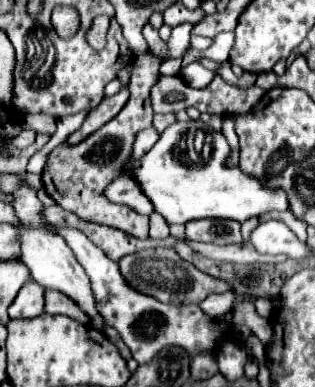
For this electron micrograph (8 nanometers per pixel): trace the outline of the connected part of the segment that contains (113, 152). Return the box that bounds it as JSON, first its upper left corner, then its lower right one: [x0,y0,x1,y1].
[42,52,162,238]

